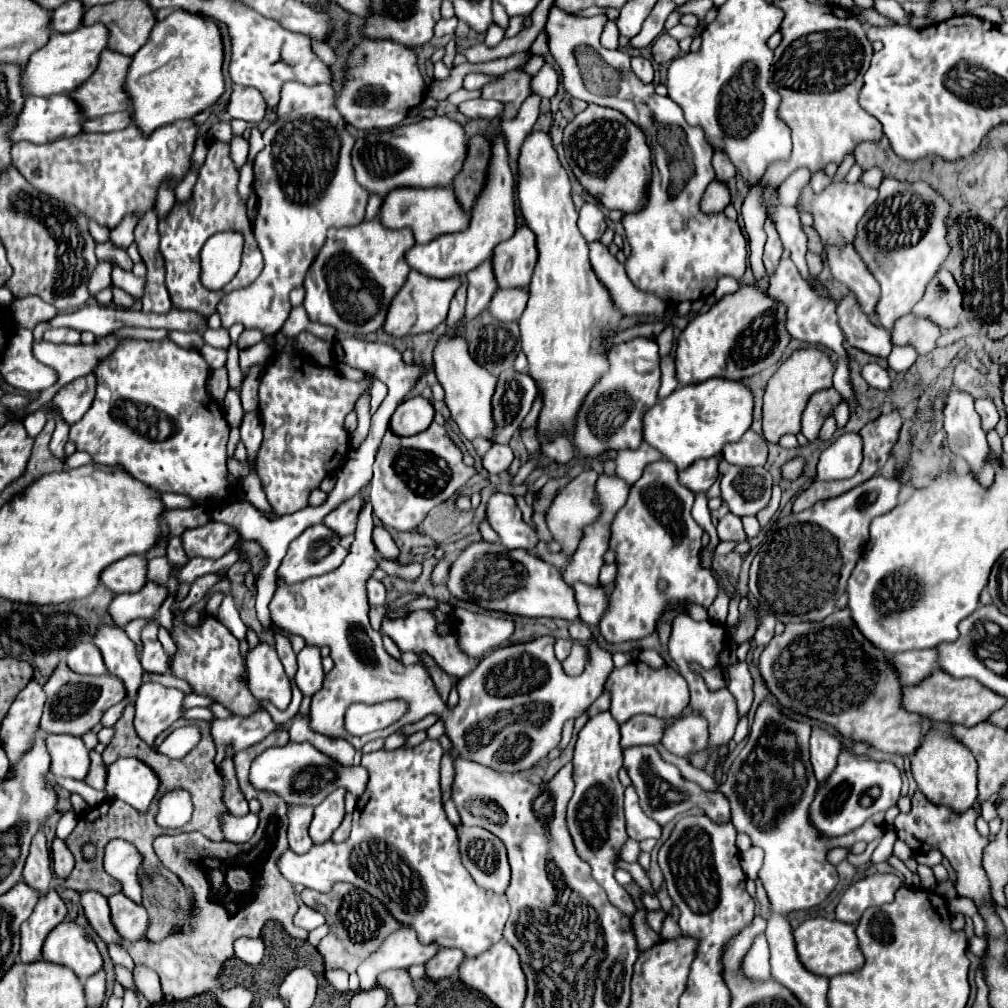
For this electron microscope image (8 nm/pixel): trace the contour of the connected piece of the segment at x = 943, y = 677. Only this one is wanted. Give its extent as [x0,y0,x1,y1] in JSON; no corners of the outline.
[902,670,1006,726]

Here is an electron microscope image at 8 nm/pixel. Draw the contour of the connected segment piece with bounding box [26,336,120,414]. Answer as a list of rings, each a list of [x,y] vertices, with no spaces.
[[[114,336],[98,338],[98,342],[96,342],[96,344],[90,344],[90,346],[84,346],[84,344],[80,344],[80,346],[72,346],[72,344],[52,344],[52,342],[44,342],[44,340],[40,340],[40,342],[34,340],[34,344],[32,344],[32,352],[34,352],[36,360],[40,360],[42,364],[54,368],[59,379],[54,386],[42,391],[39,396],[28,405],[28,408],[26,408],[28,414],[36,412],[36,410],[42,410],[46,402],[51,400],[64,385],[70,383],[76,378],[88,376],[88,374],[92,372],[92,368],[98,364],[98,360],[102,360],[104,356],[108,356],[110,352],[114,352],[114,348],[118,346],[118,342],[120,342],[120,340],[116,340]]]

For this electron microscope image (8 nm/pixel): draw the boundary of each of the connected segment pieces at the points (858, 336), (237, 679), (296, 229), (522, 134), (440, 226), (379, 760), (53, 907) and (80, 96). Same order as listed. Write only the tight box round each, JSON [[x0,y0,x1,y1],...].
[[836,296,892,358],[170,612,262,716],[218,82,368,336],[502,94,540,195],[378,188,468,244],[278,738,510,958],[20,890,66,962],[70,50,130,118]]

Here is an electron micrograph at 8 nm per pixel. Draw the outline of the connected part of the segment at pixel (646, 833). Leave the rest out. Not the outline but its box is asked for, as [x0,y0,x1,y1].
[624,786,660,840]

